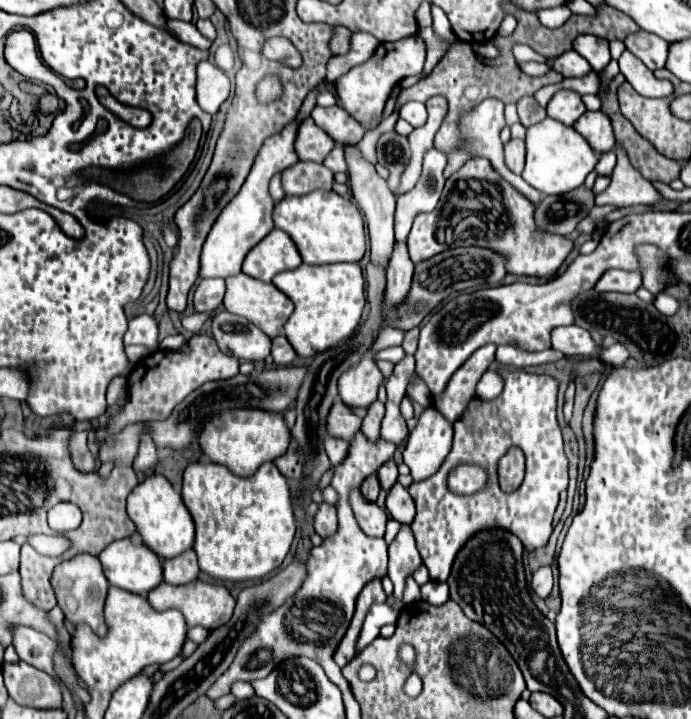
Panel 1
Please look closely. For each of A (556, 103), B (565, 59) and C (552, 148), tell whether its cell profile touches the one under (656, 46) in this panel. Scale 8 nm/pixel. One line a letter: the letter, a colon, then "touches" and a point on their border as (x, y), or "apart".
A: apart
B: apart
C: apart

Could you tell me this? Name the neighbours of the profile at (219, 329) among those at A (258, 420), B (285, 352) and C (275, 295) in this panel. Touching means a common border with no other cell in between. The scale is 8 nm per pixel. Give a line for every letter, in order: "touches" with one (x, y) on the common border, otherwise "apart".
A: apart
B: touches (270, 346)
C: touches (248, 321)

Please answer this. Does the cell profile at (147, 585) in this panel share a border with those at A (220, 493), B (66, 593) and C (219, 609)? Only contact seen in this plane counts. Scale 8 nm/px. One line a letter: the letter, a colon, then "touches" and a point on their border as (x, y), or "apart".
A: apart
B: touches (102, 570)
C: touches (154, 587)

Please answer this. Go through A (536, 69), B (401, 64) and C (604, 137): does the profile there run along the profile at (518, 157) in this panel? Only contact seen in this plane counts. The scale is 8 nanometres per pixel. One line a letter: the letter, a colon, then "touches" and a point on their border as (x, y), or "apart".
A: apart
B: apart
C: apart

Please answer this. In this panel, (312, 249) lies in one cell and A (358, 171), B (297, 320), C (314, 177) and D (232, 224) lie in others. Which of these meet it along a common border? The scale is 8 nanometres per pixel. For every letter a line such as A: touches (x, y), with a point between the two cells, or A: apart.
A: touches (363, 220)
B: touches (331, 263)
C: touches (308, 193)
D: touches (272, 216)

